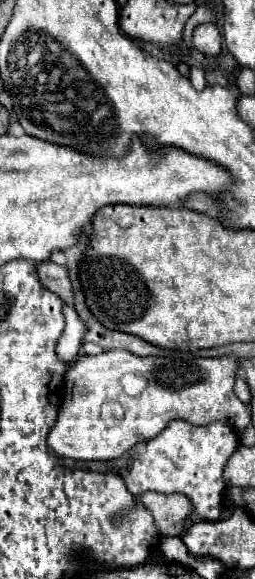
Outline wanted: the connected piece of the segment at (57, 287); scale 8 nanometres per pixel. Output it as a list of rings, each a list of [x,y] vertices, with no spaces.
[[[45,261],[37,265],[37,273],[41,283],[51,289],[53,293],[57,293],[67,305],[73,305],[73,287],[71,287],[71,277],[67,267],[57,265],[53,261]]]

